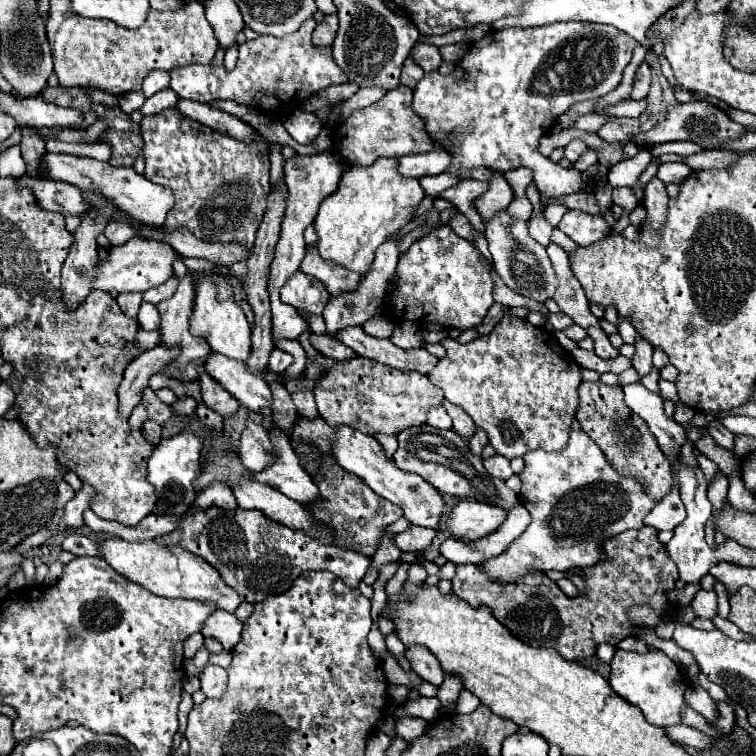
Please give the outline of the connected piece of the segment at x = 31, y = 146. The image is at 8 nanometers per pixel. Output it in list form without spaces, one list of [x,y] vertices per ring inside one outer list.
[[[18,126],[20,130],[22,130],[22,142],[20,142],[20,146],[22,146],[22,158],[24,158],[24,162],[26,162],[26,166],[28,166],[28,176],[32,176],[32,178],[44,178],[42,176],[42,170],[40,170],[40,162],[42,162],[42,154],[46,152],[46,148],[44,148],[44,138],[40,138],[38,134],[36,134],[36,130],[32,130],[32,128],[26,128],[26,126]]]

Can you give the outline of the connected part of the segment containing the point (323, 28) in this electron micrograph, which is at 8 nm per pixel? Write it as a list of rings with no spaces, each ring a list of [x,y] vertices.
[[[324,16],[324,20],[316,26],[314,34],[312,34],[312,44],[322,48],[322,46],[332,46],[332,40],[336,36],[338,30],[338,16]]]

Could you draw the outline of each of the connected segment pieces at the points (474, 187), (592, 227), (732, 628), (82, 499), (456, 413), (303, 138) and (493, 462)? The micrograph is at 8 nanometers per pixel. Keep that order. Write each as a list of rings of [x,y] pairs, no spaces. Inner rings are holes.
[[[462,180],[458,186],[444,190],[440,196],[442,196],[444,200],[452,202],[452,204],[456,206],[456,210],[460,210],[460,212],[470,220],[470,224],[480,232],[480,226],[484,226],[484,224],[482,224],[482,218],[478,216],[476,208],[472,206],[472,202],[474,202],[474,198],[482,196],[486,190],[488,190],[488,182]]]
[[[568,210],[558,228],[580,246],[590,246],[610,234],[610,226],[602,216],[592,216],[580,210]]]
[[[714,616],[712,622],[714,622],[714,626],[716,626],[720,632],[724,632],[726,636],[730,636],[730,638],[734,638],[734,640],[752,640],[750,634],[740,632],[740,628],[738,628],[736,624],[732,624],[730,620],[726,620],[726,618],[722,618],[722,616]]]
[[[84,484],[76,496],[66,504],[66,510],[64,510],[64,526],[70,526],[70,528],[80,528],[82,526],[82,512],[88,508],[88,502],[90,502],[90,496],[94,494],[94,488]]]
[[[444,400],[442,406],[444,406],[444,410],[448,412],[448,416],[452,416],[454,430],[456,430],[460,436],[470,438],[472,432],[474,432],[474,420],[472,420],[472,418],[470,418],[462,408],[460,408],[460,406],[456,406],[456,404],[448,402],[448,400]]]
[[[294,110],[286,120],[284,120],[284,128],[286,132],[298,142],[298,144],[310,144],[322,130],[322,120],[312,114],[312,112],[304,112],[304,110]]]
[[[494,454],[492,458],[486,458],[484,460],[484,468],[494,476],[494,478],[500,478],[500,480],[508,480],[514,472],[510,468],[510,460],[500,456],[500,454]]]

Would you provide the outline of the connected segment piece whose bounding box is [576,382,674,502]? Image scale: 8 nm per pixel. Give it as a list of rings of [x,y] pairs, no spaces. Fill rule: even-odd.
[[[582,382],[578,388],[580,406],[576,412],[576,420],[580,428],[600,446],[610,466],[626,478],[638,480],[656,502],[660,502],[672,488],[672,472],[668,468],[668,460],[660,452],[654,434],[648,430],[644,420],[636,416],[624,402],[622,386],[608,386],[602,382]]]

